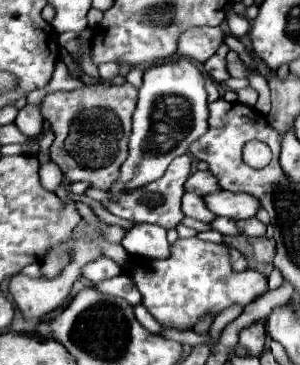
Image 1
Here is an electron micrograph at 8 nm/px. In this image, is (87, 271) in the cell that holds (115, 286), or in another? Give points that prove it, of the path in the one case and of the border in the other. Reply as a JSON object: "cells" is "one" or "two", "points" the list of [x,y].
{"cells":"two","points":[[94,286],[96,284],[99,284],[100,282],[103,282],[104,280],[119,276],[122,272]]}

